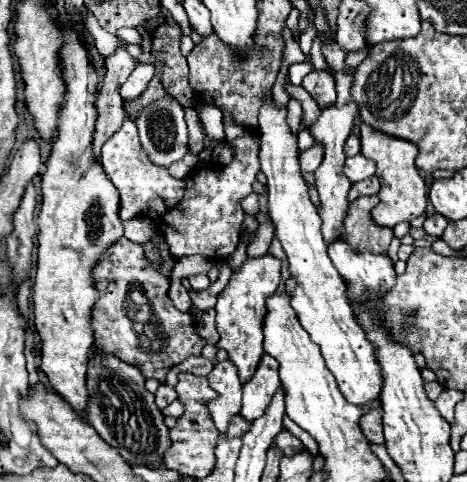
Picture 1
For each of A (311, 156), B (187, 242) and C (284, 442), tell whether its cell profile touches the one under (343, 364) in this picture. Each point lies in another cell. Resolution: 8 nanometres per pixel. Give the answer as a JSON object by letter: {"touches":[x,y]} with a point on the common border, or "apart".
{"A":{"touches":[300,169]},"B":{"touches":[258,157]},"C":"apart"}

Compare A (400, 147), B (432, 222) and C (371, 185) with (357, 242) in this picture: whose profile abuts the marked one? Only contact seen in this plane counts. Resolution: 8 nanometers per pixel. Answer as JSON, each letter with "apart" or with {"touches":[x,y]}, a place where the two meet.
{"A":{"touches":[373,220]},"B":"apart","C":{"touches":[363,195]}}

